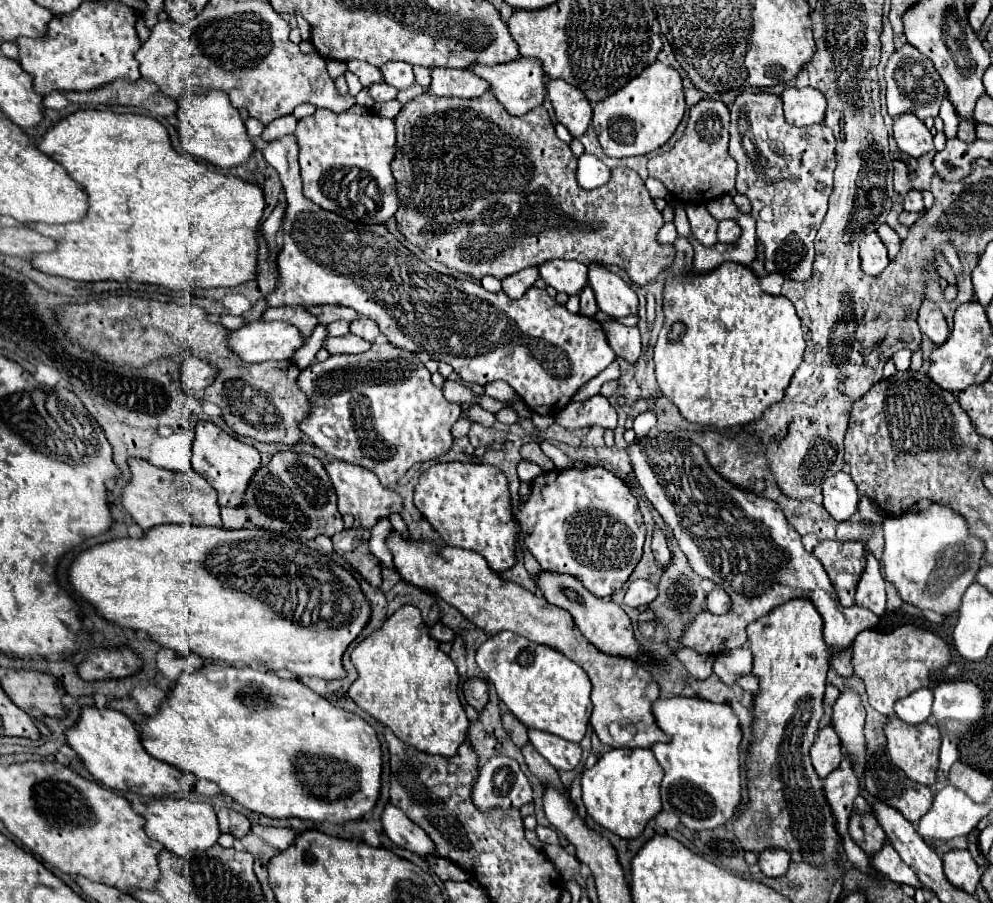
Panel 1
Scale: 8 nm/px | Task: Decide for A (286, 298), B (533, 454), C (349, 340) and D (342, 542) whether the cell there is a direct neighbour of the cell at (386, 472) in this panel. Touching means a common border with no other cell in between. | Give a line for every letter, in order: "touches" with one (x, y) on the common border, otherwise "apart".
A: touches (402, 348)
B: apart
C: touches (352, 353)
D: apart

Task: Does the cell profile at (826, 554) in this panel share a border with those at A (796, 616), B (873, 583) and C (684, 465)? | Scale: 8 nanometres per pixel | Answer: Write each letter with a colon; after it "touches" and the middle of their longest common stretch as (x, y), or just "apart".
A: apart
B: touches (859, 578)
C: touches (831, 582)

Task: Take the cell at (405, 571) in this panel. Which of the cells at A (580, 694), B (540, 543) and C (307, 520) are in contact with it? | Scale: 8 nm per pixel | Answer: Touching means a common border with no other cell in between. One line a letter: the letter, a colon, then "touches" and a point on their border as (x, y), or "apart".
A: touches (558, 652)
B: touches (476, 552)
C: apart

